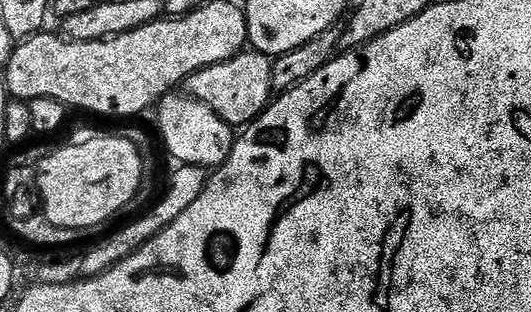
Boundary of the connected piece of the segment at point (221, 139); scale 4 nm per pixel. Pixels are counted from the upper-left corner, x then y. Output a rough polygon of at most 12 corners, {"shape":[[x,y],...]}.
{"shape":[[186,94],[159,101],[159,136],[180,165],[214,170],[237,132]]}

